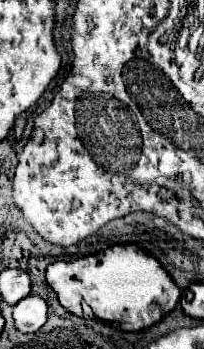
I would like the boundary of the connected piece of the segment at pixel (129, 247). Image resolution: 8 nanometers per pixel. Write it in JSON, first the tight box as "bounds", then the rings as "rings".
{"bounds":[46,243,180,331],"rings":[[[136,243],[112,245],[88,257],[50,263],[46,269],[46,281],[68,313],[78,317],[90,317],[92,313],[126,331],[140,331],[158,323],[180,299],[180,289],[170,279],[168,271],[164,271],[158,259]]]}

